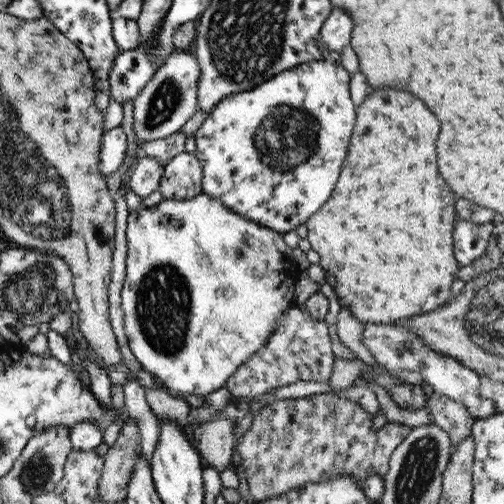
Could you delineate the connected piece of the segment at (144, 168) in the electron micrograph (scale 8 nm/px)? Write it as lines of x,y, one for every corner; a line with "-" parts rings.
146,155
139,156
129,177
129,189
140,199
158,188
163,167

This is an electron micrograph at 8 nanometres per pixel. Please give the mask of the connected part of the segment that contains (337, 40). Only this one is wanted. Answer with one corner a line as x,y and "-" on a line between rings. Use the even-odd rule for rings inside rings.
331,8
321,25
319,38
325,44
327,52
333,50
340,53
349,44
352,26
351,16
345,10

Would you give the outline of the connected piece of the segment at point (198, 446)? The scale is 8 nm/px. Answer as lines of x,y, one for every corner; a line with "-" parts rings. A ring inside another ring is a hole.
219,419
201,423
190,429
188,436
192,446
203,461
203,465
222,471
231,463
231,449
234,447
233,437
236,423
229,419

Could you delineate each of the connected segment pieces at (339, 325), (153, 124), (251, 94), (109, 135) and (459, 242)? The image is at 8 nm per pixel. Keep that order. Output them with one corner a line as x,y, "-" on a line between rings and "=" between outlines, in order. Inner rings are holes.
340,307
337,314
335,314
335,322
333,322
339,341
355,353
355,357
363,364
373,366
375,364
374,358
371,357
368,349
365,348
365,344
363,344
363,340
361,340
364,325
345,307
=
175,50
165,58
165,62
155,70
150,82
141,90
133,102
133,127
135,136
141,143
163,139
176,134
179,128
198,110
196,106
196,85
199,66
195,54
=
322,58
321,60
313,60
294,66
292,69
278,73
273,78
259,84
255,89
224,97
220,102
217,102
211,113
205,116
205,119
193,135
195,148
197,148
193,154
200,162
202,172
201,192
211,198
217,198
218,201
223,203
223,207
227,207
229,211
241,216
243,219
255,222
259,226
265,226
266,229
275,230
275,232
282,235
285,232
291,232
299,224
305,224
327,202
327,198
329,198
329,194
331,194
335,182
339,178
343,159
348,152
351,130
355,126
356,118
354,112
356,108
352,104
348,92
350,76
341,64
=
115,126
102,133
97,169
99,169
99,174
106,178
108,174
115,172
121,166
127,140
121,126
=
459,219
453,226
452,251
459,265
467,266
484,253
493,223
481,224

